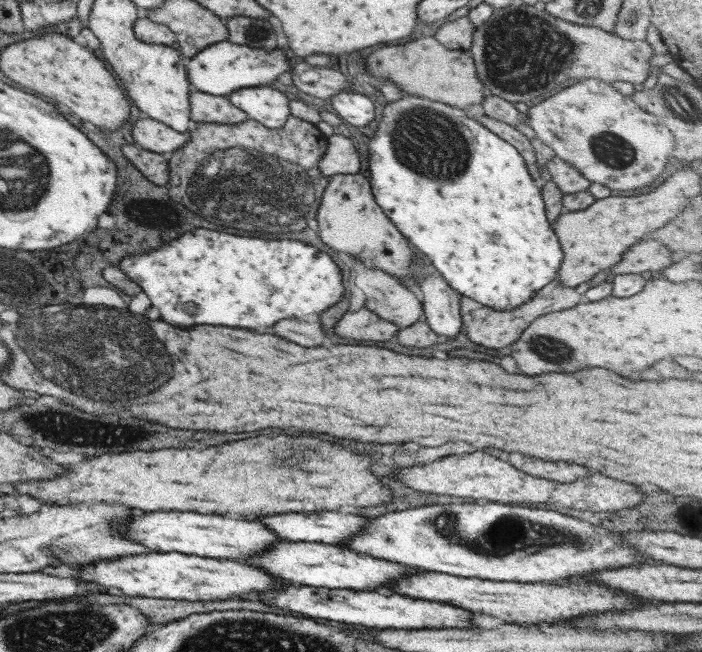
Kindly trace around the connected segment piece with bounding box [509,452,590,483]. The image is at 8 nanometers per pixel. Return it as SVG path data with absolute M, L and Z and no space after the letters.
M510 452L509 464L526 474L560 483L571 483L590 476L590 470L584 466L570 464L570 462L546 462L518 452Z

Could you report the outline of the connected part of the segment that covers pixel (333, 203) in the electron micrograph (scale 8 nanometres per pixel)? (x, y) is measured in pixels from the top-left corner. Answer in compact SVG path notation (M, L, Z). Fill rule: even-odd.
M359 172L335 174L330 177L321 199L322 204L318 207L316 220L324 244L354 256L389 256L386 262L378 258L368 258L368 260L362 258L362 260L365 263L369 262L375 269L397 276L401 281L412 280L419 283L417 255L420 252L399 230L396 230L394 223L384 214L372 194L369 178Z

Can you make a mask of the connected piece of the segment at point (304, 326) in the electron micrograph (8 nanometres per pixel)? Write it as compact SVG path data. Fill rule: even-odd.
M280 320L274 324L272 334L284 336L300 346L322 346L326 340L324 326L320 320Z

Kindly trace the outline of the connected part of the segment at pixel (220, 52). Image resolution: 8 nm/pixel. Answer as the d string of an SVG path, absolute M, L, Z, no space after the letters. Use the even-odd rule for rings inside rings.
M229 41L212 44L204 48L199 54L190 58L186 65L186 72L192 89L216 96L226 96L235 90L246 87L272 86L280 74L290 70L291 64L280 48L267 51L232 44Z

